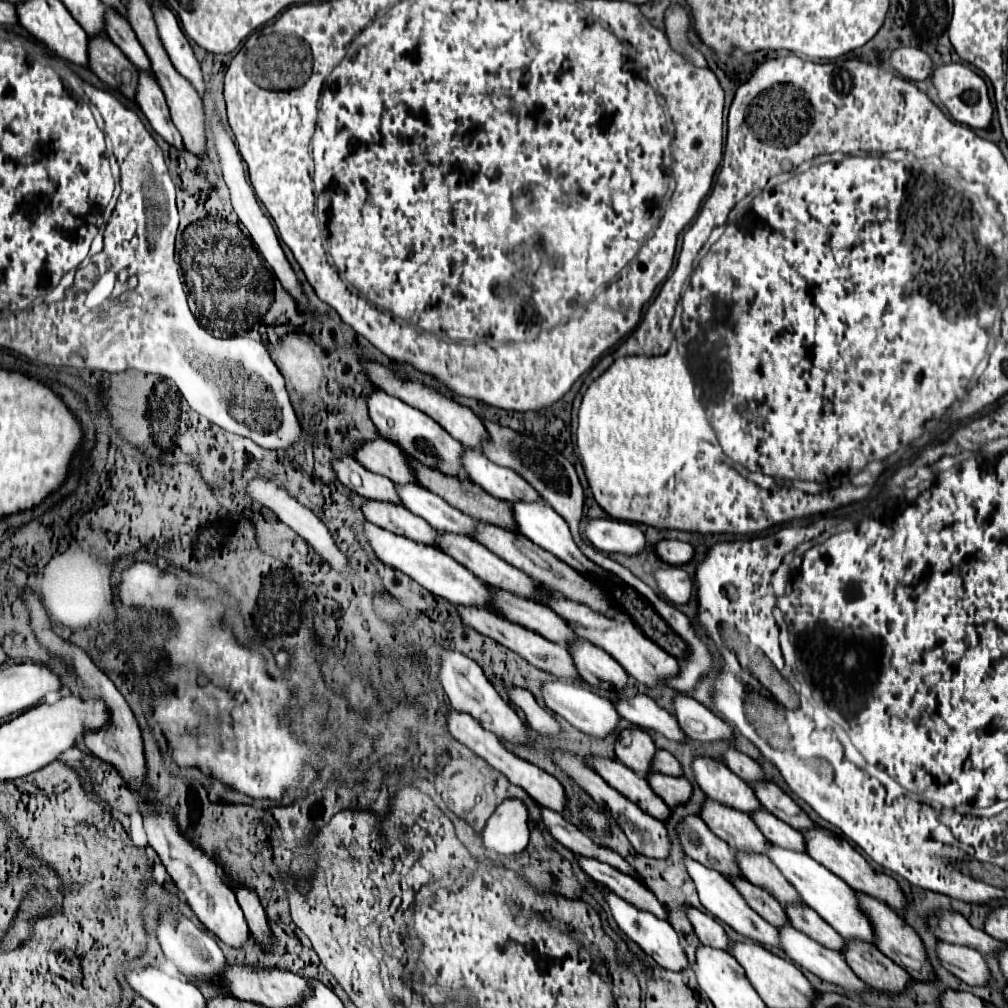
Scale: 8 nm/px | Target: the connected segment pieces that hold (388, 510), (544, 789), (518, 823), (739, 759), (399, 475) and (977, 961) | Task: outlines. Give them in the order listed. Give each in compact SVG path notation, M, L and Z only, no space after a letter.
M364 500L362 512L364 512L366 520L376 522L382 528L388 528L400 536L434 546L434 542L432 542L434 528L430 528L430 524L426 524L422 518L414 516L404 506L398 506L392 502L382 502L382 500Z
M450 708L450 714L446 714L446 726L448 726L448 732L450 732L460 744L464 744L466 748L470 748L476 756L482 756L492 768L496 768L498 772L502 772L512 784L524 788L536 802L546 804L548 808L554 808L556 812L562 812L562 808L564 808L564 788L562 788L562 784L560 784L552 774L540 770L538 766L534 766L534 764L530 764L530 762L518 758L518 756L512 754L510 750L506 750L504 744L498 740L498 736L494 736L494 734L488 732L488 730L484 730L484 728L482 728L470 714L466 714L466 712L458 712L458 710Z
M512 798L504 800L488 818L482 830L482 846L500 856L520 854L528 844L528 812L526 806Z
M730 746L722 752L722 760L726 766L730 766L736 772L736 776L740 776L746 782L764 780L764 774L762 774L758 762L754 762L750 756L738 752L734 746Z
M376 436L374 440L368 440L354 450L354 458L370 472L382 474L396 484L414 482L414 476L410 472L410 466L406 464L406 458L402 456L402 450L390 440Z
M938 942L936 954L938 954L940 964L950 974L964 980L966 984L988 984L990 972L988 972L988 966L986 966L980 952L976 952L968 946Z

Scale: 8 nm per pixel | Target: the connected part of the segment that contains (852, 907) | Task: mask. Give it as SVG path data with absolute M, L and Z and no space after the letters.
M766 844L766 856L786 876L786 880L794 884L804 904L816 910L842 938L862 938L866 942L874 942L870 922L866 922L866 918L862 916L854 890L846 882L842 882L836 874L832 874L828 868L824 868L822 864L806 856L806 852L794 852L794 850L776 846L776 844Z

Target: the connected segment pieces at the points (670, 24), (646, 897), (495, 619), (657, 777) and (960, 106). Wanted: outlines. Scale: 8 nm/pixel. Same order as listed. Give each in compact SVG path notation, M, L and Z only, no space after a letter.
M672 6L666 10L666 32L668 32L668 38L674 46L674 50L678 50L686 58L690 58L696 66L706 66L704 56L686 40L688 22L690 20L688 20L688 12L684 6Z
M574 854L574 858L576 858L578 866L590 878L594 878L596 882L606 884L610 890L614 890L618 896L622 896L624 900L628 900L636 908L654 912L654 916L658 916L662 920L666 918L664 906L650 894L650 890L644 888L642 882L638 882L636 878L632 878L630 874L624 874L618 868L614 868L614 866L610 866L606 862L600 862L596 858L588 858L588 856L582 856L582 854Z
M458 604L458 606L456 606L456 612L460 614L460 620L462 620L464 626L474 628L476 632L480 632L480 634L484 634L484 636L488 636L488 638L492 638L492 640L504 644L506 648L514 650L516 654L520 654L522 658L526 658L526 660L528 660L530 664L534 664L536 668L546 670L546 672L550 672L550 674L554 674L554 676L580 678L578 672L574 672L574 664L572 664L572 660L570 660L570 654L566 652L566 646L560 646L560 644L556 644L556 642L550 642L550 640L546 640L544 636L540 636L538 632L528 630L528 628L524 628L524 626L520 626L520 624L514 624L514 622L510 622L510 620L506 620L506 618L494 614L494 612L488 612L488 610L484 610L484 608L478 608L478 606L464 606L464 604Z
M648 772L646 776L650 788L668 804L668 806L676 806L682 804L690 798L692 794L692 786L686 778L682 776L666 776L666 774L658 774L658 772Z
M950 62L950 64L942 64L932 72L932 84L938 92L940 102L946 106L946 110L950 112L950 116L960 122L966 124L970 128L988 128L992 122L992 114L994 114L994 106L988 98L988 88L986 82L968 66L958 64L958 62Z

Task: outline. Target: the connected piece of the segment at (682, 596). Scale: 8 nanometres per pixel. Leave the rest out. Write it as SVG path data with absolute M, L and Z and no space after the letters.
M680 566L658 568L654 572L660 596L670 604L686 604L692 594L692 578Z

